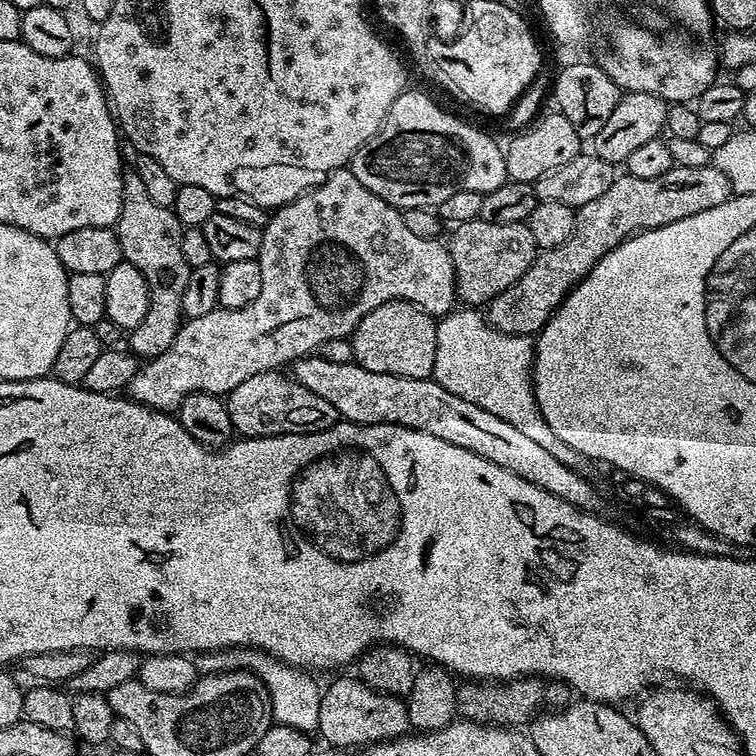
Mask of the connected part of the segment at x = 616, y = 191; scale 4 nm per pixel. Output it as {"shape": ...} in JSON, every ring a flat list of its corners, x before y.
{"shape":[[713,163,693,168,673,166,658,178,617,175,599,198,576,209,574,230,562,246,543,249,530,270,526,270,514,286,506,286,498,298,487,304,488,323,506,334,535,337,544,329,570,290,574,290,582,278,586,278,586,274,590,274,590,270,594,270,594,266,610,254,610,250,640,232,670,226,670,222,690,218,690,214,702,214,702,210,714,210,714,206,722,206,722,202,731,200,733,195,730,178,726,178,726,174,722,174,722,170,718,170]]}

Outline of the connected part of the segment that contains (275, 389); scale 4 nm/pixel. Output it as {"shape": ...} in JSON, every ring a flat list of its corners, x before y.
{"shape":[[283,371,259,372,254,378,246,378,242,386,234,386,234,390,226,397,228,413,233,429,241,437,281,436,282,434,306,434,326,430,338,422,334,406,326,402,326,398,318,398,314,390,306,390,291,375]]}

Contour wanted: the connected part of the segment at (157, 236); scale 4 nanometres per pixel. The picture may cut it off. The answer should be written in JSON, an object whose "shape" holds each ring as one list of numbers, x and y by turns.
{"shape":[[134,170,125,175,124,201,114,227,124,260,142,270,150,290,150,306,146,310,146,318,142,318,142,322,138,322,138,326,127,333,126,344,128,340,127,347,137,358,151,358,162,354,162,350,174,342,185,319,182,290,186,290,186,282,190,282,193,268,182,255,180,239,184,228,172,209,158,206,151,200,150,194,146,194,142,178,138,178]]}

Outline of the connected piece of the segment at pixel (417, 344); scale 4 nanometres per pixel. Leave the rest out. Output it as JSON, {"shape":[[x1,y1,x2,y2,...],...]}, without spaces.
{"shape":[[391,300,366,314,351,334,352,358,378,374,427,380,434,370,437,321,409,300]]}

